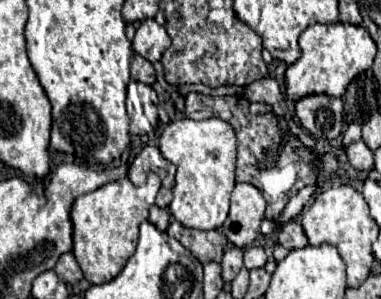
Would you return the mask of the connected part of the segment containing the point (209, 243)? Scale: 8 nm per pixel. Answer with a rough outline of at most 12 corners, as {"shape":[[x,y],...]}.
{"shape":[[171,221],[173,235],[205,263],[219,263],[224,239],[218,231],[187,229]]}

